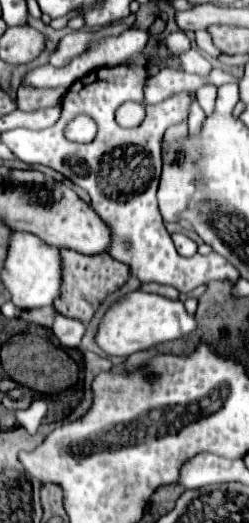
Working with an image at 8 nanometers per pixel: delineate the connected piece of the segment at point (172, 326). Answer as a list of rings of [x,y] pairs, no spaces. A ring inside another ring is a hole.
[[[129,292],[101,318],[101,324],[95,334],[95,344],[109,356],[131,356],[139,350],[147,350],[155,344],[169,342],[175,338],[181,338],[195,330],[195,318],[187,314],[183,302],[179,300],[167,300],[159,294],[147,294],[147,292]]]

